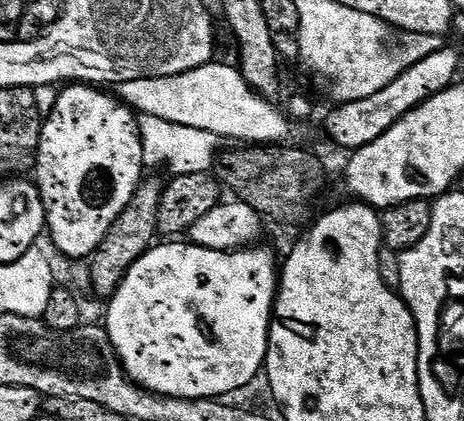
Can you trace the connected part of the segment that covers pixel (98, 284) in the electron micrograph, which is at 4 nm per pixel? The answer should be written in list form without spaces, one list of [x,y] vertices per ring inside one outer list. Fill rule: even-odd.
[[[149,174],[142,179],[131,202],[123,210],[123,214],[119,214],[119,218],[115,218],[111,230],[107,230],[103,242],[94,250],[87,264],[92,294],[112,298],[117,292],[117,287],[123,282],[123,278],[131,270],[131,266],[135,262],[139,262],[143,253],[154,247],[159,236],[157,231],[159,202],[163,198],[163,190],[166,186],[166,181],[160,180],[157,176],[160,175]]]

